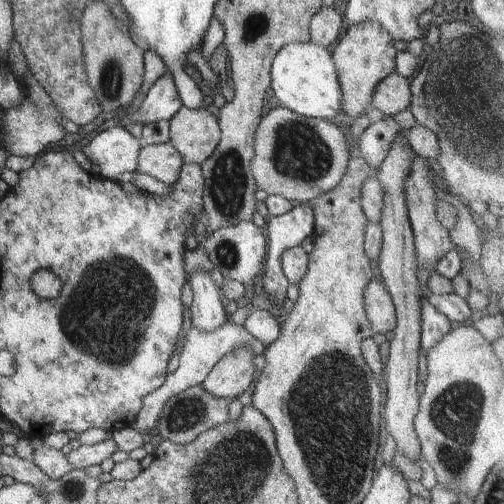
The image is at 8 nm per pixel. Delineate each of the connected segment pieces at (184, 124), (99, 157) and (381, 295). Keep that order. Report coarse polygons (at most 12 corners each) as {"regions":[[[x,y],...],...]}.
{"regions":[[[182,107],[169,120],[184,163],[202,164],[222,138],[206,108]],[[119,126],[100,132],[81,153],[118,181],[137,170],[142,147]],[[372,279],[364,310],[374,333],[392,332],[397,316],[383,282]]]}

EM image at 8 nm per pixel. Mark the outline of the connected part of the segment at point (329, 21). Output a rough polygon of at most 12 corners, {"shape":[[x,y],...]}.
{"shape":[[323,5],[310,19],[310,38],[331,50],[342,16]]}

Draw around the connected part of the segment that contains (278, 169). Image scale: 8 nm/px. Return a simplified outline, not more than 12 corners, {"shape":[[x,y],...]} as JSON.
{"shape":[[280,105],[260,120],[257,188],[293,205],[338,186],[338,123]]}

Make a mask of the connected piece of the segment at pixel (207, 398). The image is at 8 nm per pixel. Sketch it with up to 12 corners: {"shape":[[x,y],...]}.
{"shape":[[202,386],[164,404],[155,433],[190,444],[230,422],[233,402]]}

